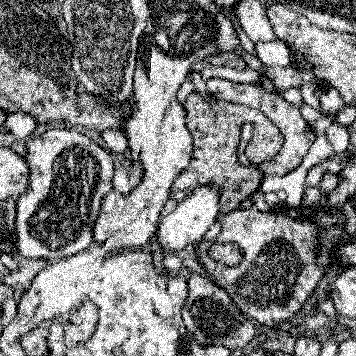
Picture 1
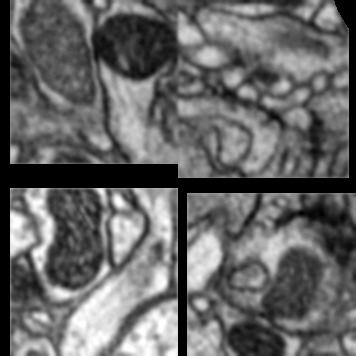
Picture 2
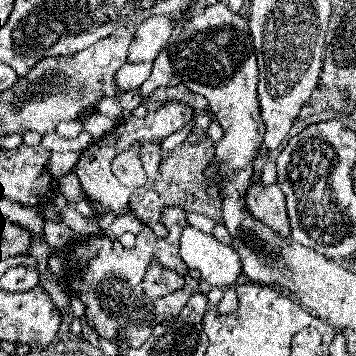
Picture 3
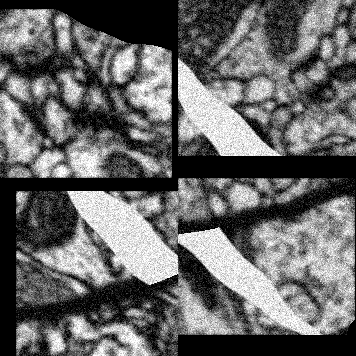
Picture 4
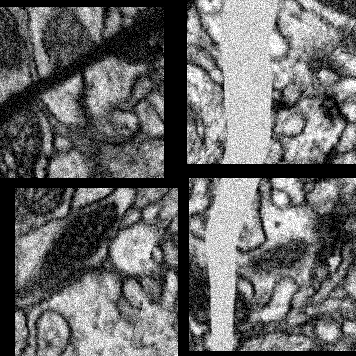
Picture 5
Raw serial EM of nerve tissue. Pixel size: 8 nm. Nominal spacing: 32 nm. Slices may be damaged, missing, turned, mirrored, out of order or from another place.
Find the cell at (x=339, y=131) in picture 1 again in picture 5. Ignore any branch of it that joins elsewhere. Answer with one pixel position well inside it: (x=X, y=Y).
(x=351, y=112)

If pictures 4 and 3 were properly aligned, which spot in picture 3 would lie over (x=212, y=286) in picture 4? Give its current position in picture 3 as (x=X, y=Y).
(x=294, y=282)

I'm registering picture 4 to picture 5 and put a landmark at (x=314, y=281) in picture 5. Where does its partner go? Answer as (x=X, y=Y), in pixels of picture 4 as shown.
(x=154, y=155)

